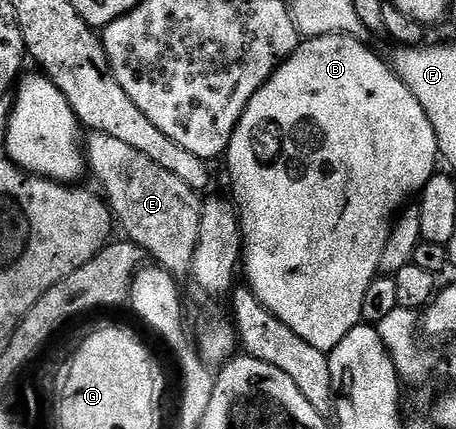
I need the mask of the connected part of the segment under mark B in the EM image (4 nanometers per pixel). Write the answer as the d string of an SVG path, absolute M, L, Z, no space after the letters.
M324 35L318 39L305 39L298 46L290 59L285 60L255 93L253 100L241 118L232 141L229 143L227 160L229 159L229 179L233 182L235 206L239 212L241 234L243 236L243 275L246 275L248 286L254 295L269 312L287 329L299 333L307 345L315 345L315 349L332 353L340 343L362 322L363 297L367 297L367 289L373 279L378 278L381 265L381 254L389 240L399 212L406 206L409 198L420 196L429 178L438 170L439 148L437 134L415 93L407 89L405 82L397 76L392 66L385 63L369 47L361 44L360 38L352 35Z

